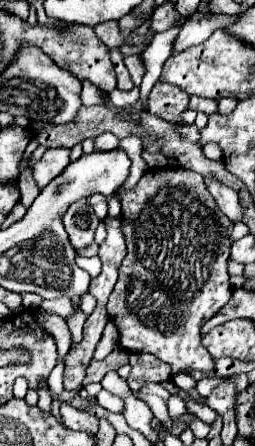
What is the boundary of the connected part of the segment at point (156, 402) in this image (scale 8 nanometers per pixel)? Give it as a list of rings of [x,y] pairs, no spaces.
[[[141,392],[137,396],[137,398],[147,403],[147,405],[154,413],[154,417],[156,417],[160,422],[172,422],[172,420],[170,420],[170,415],[168,414],[167,405],[162,398],[156,395],[144,394]]]

